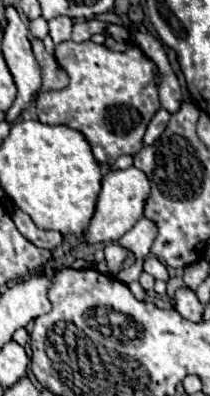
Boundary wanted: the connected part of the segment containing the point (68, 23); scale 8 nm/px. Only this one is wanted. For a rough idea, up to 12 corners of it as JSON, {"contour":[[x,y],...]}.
{"contour":[[67,17],[49,21],[53,43],[71,39],[73,21]]}

